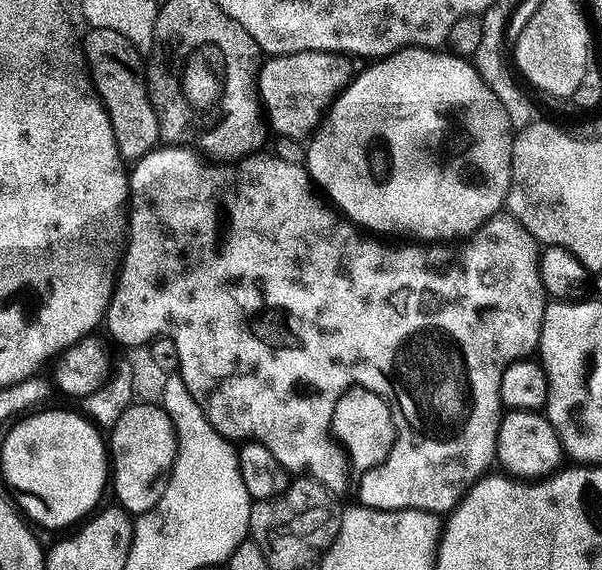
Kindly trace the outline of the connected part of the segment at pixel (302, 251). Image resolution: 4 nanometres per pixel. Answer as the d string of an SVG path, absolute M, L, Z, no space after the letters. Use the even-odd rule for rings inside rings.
M162 145L137 160L129 168L128 174L128 238L124 243L124 254L106 310L104 327L126 349L143 346L142 335L165 337L173 341L180 353L178 371L184 385L188 385L188 393L196 397L196 405L204 409L204 417L208 417L210 424L225 439L264 445L264 449L268 449L268 453L272 453L272 457L276 457L276 461L280 461L280 465L284 465L291 474L316 479L336 497L341 497L342 479L348 478L348 473L342 472L345 451L334 448L331 442L332 412L336 407L334 395L346 392L350 383L366 383L366 387L374 387L374 391L382 391L382 395L390 399L390 407L394 407L394 419L398 419L398 447L394 447L394 455L390 455L390 463L386 463L382 471L370 471L370 475L362 479L361 506L381 511L449 513L457 507L470 487L493 468L490 466L495 466L498 430L504 414L500 381L508 365L529 359L537 352L548 302L546 290L540 281L540 244L513 215L493 215L480 230L459 242L454 252L441 251L438 248L441 246L423 245L418 241L406 241L403 247L397 247L394 244L397 242L383 241L359 229L335 210L316 190L303 164L280 161L280 157L272 153L255 153L247 155L245 159L215 165L203 161L185 146Z

